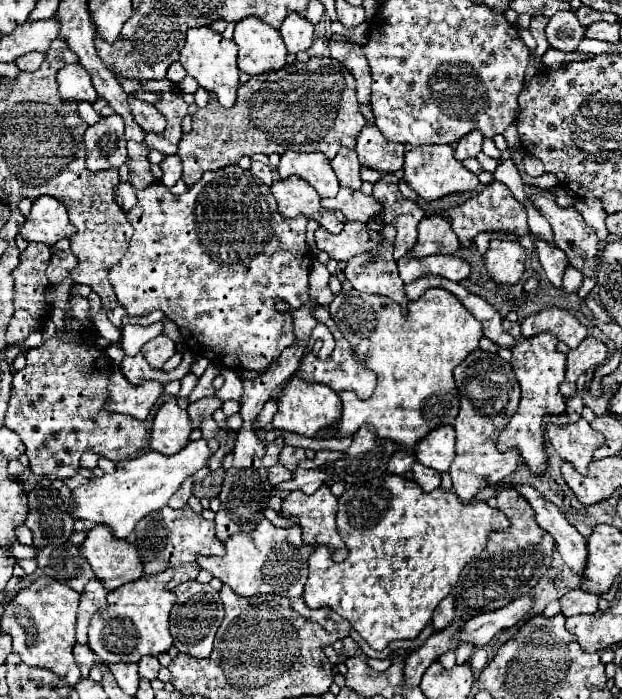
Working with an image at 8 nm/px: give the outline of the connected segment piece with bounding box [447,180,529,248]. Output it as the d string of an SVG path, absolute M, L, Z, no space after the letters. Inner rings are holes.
M491 182L483 188L483 192L465 204L447 210L447 216L453 224L453 232L459 236L459 242L463 248L469 246L469 242L479 234L479 232L489 232L489 230L503 230L503 232L513 232L515 236L525 236L529 234L527 226L527 212L525 208L513 198L509 188L501 182Z

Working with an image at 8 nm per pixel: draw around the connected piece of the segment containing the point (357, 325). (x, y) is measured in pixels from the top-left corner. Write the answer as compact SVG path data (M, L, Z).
M431 288L417 302L409 304L409 310L405 316L401 312L401 306L388 297L352 289L346 294L343 292L337 294L333 304L329 304L329 312L339 332L353 346L353 350L363 360L363 364L377 374L377 388L373 396L365 402L357 400L353 392L341 392L343 416L341 416L339 428L327 430L325 438L353 436L365 422L369 422L375 426L379 438L387 438L397 442L399 446L413 448L433 428L455 422L457 410L459 410L459 398L457 398L457 386L453 380L453 370L473 350L479 348L479 340L483 338L481 324L457 300L457 296L453 296L443 288Z

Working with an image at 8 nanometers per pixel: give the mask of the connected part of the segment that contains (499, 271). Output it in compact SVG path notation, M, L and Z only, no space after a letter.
M491 238L491 246L485 256L485 266L495 282L513 286L525 272L527 252L519 240Z

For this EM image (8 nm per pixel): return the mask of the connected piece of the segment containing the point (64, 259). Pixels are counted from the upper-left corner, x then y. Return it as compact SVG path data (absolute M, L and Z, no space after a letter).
M71 250L57 252L51 256L51 262L47 266L47 280L51 284L61 284L75 266L77 266L77 258L73 256Z

